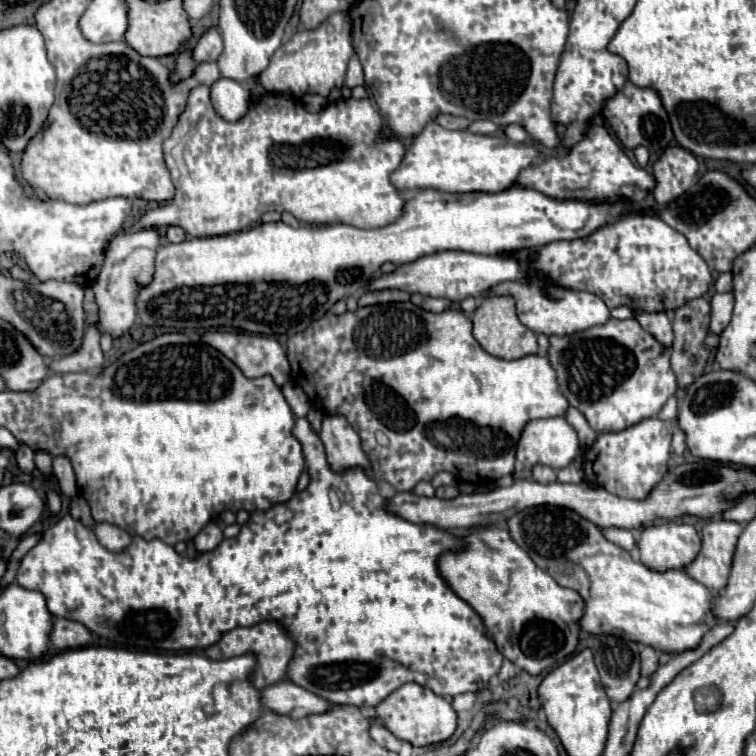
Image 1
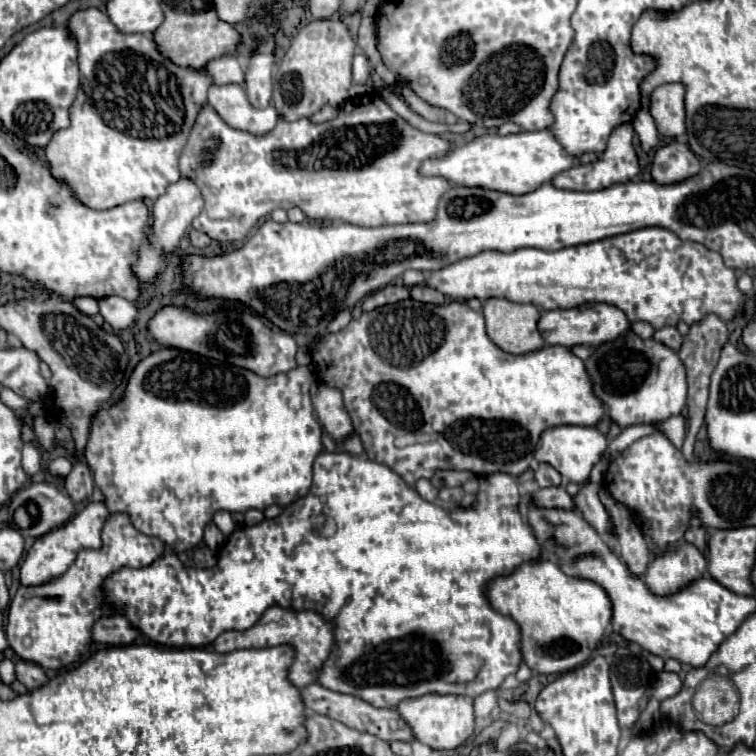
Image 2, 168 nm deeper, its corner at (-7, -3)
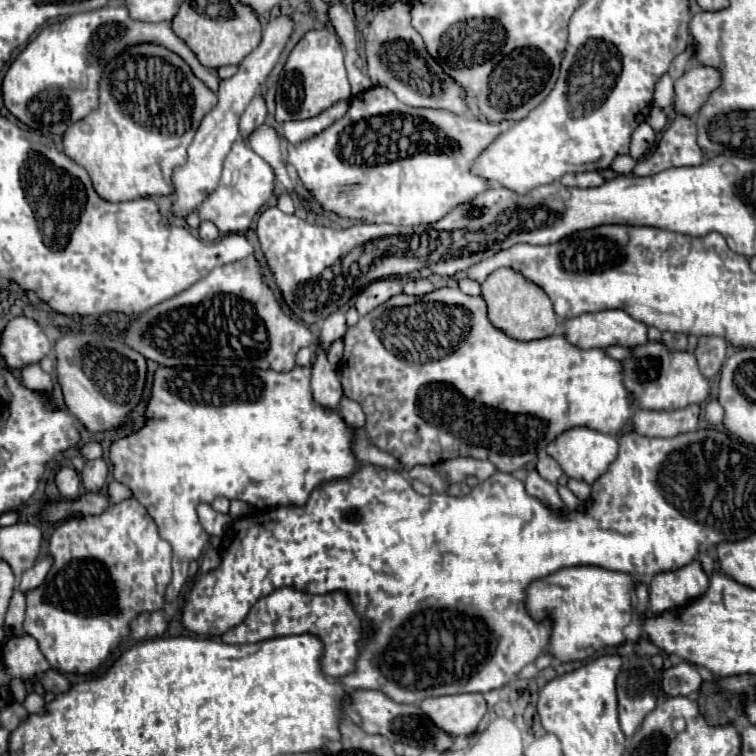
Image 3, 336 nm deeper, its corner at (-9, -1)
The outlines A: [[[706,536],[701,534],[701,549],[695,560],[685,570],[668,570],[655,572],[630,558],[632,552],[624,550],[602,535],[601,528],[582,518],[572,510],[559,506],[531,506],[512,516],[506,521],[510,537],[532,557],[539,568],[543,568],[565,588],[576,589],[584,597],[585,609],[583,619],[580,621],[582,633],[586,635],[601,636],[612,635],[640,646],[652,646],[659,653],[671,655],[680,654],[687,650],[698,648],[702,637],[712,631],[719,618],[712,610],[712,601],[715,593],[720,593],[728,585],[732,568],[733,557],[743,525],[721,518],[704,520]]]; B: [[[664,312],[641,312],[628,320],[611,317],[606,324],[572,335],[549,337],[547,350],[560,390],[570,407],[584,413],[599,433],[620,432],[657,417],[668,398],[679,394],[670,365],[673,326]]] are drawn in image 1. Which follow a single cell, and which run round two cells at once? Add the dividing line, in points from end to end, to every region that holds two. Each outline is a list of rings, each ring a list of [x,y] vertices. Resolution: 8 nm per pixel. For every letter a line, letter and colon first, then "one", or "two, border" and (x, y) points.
A: two, border (684, 571), (692, 578), (706, 585), (714, 593)
B: two, border (635, 317), (635, 320), (641, 327), (651, 333), (663, 345), (670, 347)

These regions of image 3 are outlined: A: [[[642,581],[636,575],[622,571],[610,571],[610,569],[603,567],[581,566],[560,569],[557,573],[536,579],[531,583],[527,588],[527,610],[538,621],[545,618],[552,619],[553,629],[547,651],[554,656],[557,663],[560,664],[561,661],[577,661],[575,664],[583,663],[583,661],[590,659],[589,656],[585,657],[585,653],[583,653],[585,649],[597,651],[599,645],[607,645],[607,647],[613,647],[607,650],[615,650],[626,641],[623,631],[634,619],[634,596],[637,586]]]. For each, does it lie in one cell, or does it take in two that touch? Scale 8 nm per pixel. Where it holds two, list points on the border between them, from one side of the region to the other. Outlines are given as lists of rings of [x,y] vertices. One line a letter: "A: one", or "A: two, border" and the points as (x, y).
A: one

